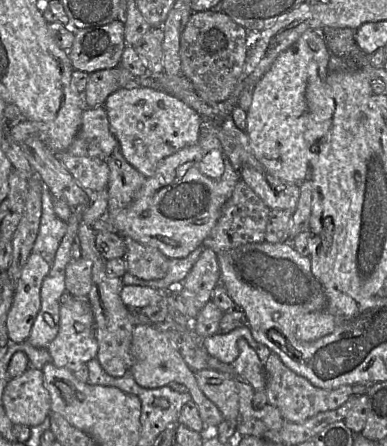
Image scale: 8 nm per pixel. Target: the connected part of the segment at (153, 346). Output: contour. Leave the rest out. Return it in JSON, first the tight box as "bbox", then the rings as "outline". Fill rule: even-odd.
{"bbox":[130,324,224,428],"outline":[[[136,324],[132,333],[131,353],[133,364],[130,371],[138,385],[144,388],[160,388],[169,386],[172,382],[182,384],[188,389],[193,402],[197,405],[200,418],[205,428],[218,427],[224,420],[218,408],[200,390],[196,381],[195,372],[187,366],[170,340],[153,324]]]}

